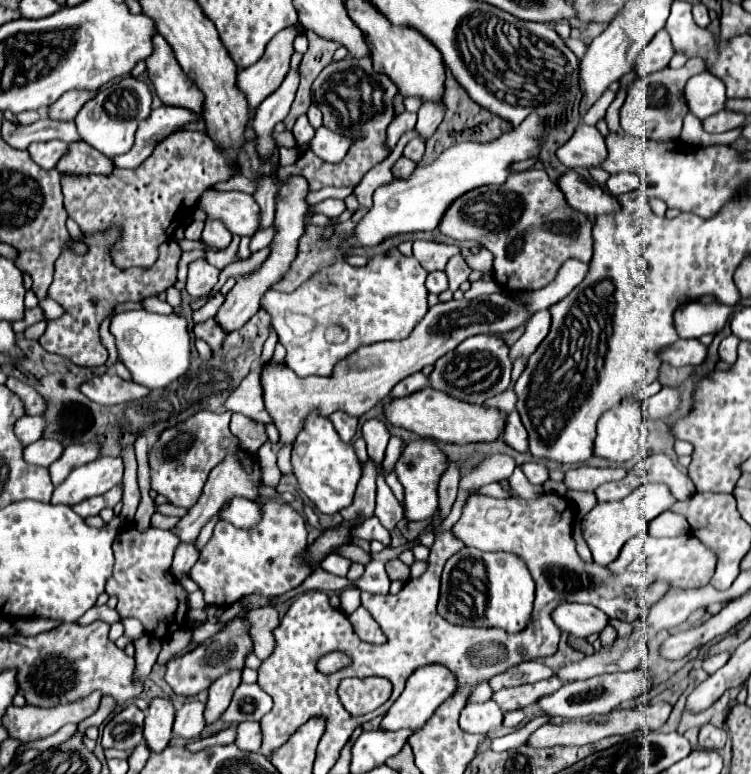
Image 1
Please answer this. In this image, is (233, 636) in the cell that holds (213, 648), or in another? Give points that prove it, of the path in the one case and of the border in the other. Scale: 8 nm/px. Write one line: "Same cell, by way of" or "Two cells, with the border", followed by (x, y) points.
Same cell, by way of (225, 646)

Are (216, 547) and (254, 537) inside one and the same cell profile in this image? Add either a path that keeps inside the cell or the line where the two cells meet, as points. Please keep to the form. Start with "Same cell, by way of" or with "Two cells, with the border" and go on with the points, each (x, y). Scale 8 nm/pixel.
Same cell, by way of (216, 546), (256, 547)

